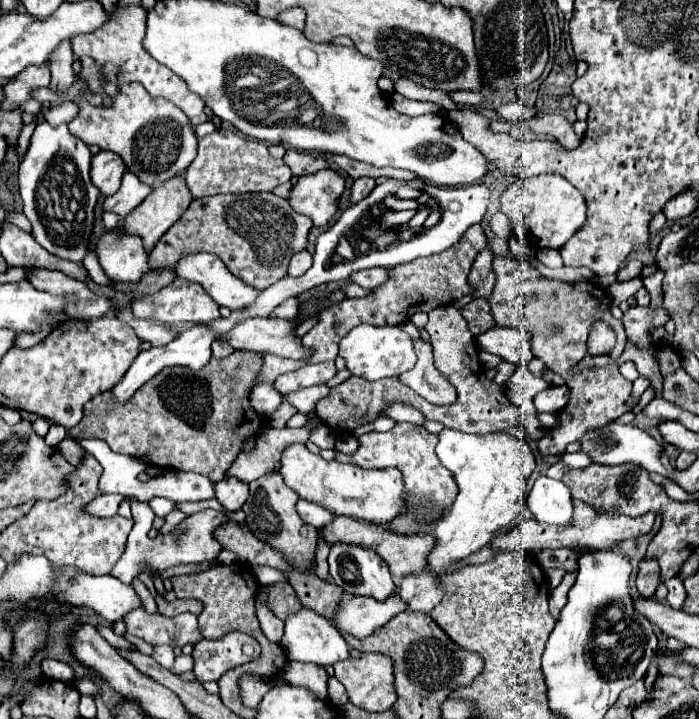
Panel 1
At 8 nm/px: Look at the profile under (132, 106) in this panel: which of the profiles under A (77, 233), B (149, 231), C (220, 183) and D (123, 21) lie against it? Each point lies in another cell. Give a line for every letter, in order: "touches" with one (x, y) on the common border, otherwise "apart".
A: touches (75, 136)
B: touches (167, 180)
C: touches (194, 157)
D: touches (157, 96)

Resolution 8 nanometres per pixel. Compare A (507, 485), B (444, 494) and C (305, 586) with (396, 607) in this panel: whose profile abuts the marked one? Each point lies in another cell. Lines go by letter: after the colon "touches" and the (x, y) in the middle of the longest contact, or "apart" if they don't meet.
A: touches (403, 598)
B: apart
C: touches (337, 607)

